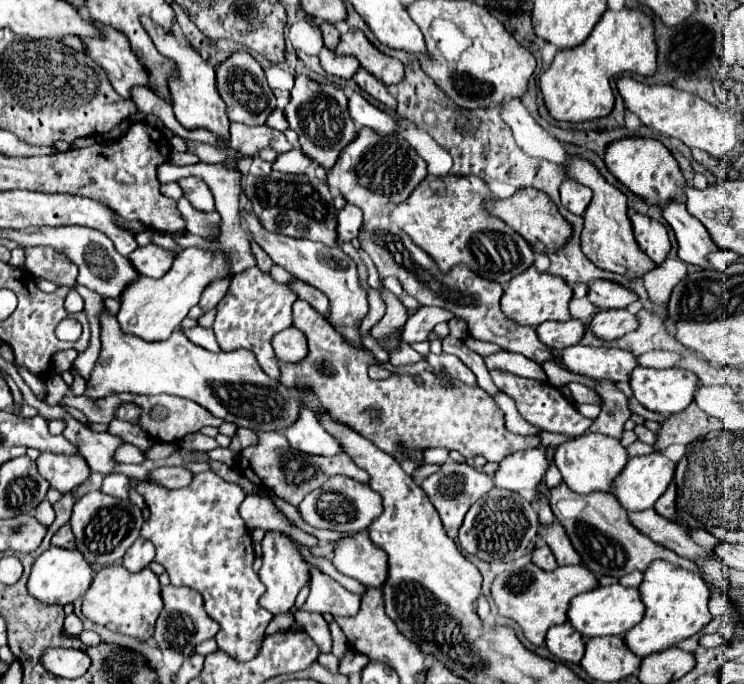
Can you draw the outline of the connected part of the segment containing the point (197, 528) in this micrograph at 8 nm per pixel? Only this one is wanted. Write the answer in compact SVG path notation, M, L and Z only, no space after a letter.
M215 472L195 474L193 482L187 488L179 488L179 490L169 490L163 488L161 484L153 484L147 480L137 480L135 490L143 496L151 512L149 520L141 528L141 536L155 544L157 548L155 562L165 566L173 586L189 586L203 596L207 614L221 626L221 630L215 636L219 650L231 654L235 660L243 660L243 662L251 660L259 652L259 644L265 636L265 628L271 622L273 614L259 604L259 598L265 594L265 584L251 568L255 558L253 542L249 538L249 530L243 518L237 512L239 504L247 496L245 490L239 484L225 482Z

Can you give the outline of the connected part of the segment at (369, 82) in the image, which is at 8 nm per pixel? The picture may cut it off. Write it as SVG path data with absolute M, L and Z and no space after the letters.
M363 68L353 76L353 80L359 84L359 88L361 90L365 90L367 94L371 94L375 100L379 100L381 104L385 104L385 106L389 106L389 108L397 108L397 100L387 92L387 88L385 88L385 84L381 82L381 80L377 80L375 76L371 76L369 72L365 72Z

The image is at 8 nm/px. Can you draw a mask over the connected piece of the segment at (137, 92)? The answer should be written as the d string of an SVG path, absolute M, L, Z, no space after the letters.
M133 86L131 88L131 100L137 104L139 112L143 112L145 116L157 116L177 136L191 138L191 140L197 140L197 142L209 142L209 144L213 144L211 132L187 132L185 128L181 128L181 124L177 122L177 118L169 110L169 102L163 102L147 86Z

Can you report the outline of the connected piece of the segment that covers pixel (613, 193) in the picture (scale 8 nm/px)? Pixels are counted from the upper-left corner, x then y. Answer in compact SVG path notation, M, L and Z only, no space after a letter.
M569 156L565 162L565 174L567 174L567 178L571 178L583 186L589 186L593 190L593 200L589 202L589 206L583 214L585 228L581 232L581 250L585 252L585 256L595 266L599 266L603 270L625 274L629 278L643 276L647 270L655 268L655 264L651 264L651 260L647 260L647 256L643 256L641 248L635 244L633 228L631 228L631 222L627 216L627 196L619 188L609 184L601 176L601 172L595 168L595 164L589 162L587 158Z

